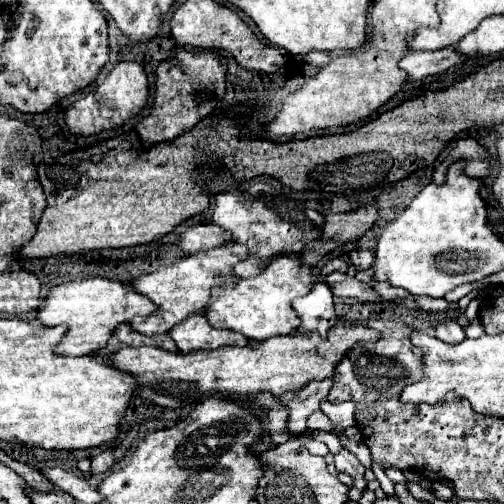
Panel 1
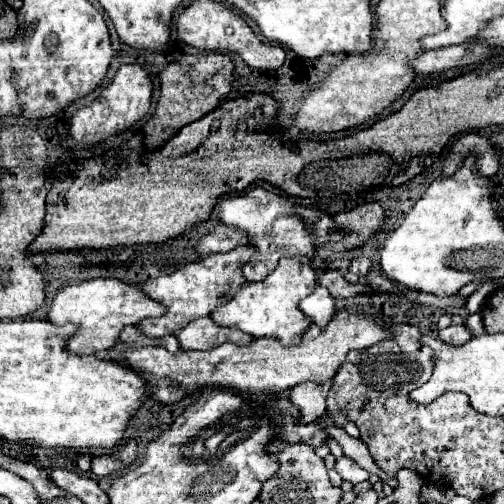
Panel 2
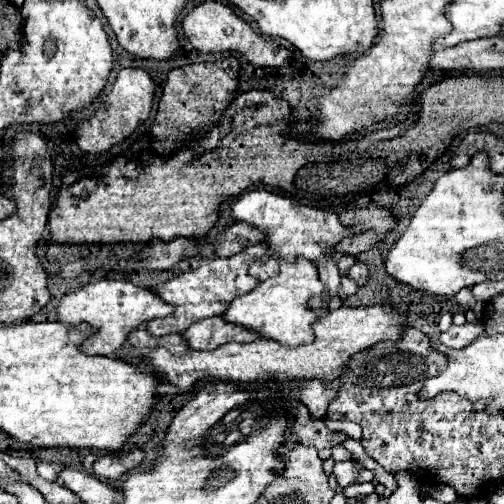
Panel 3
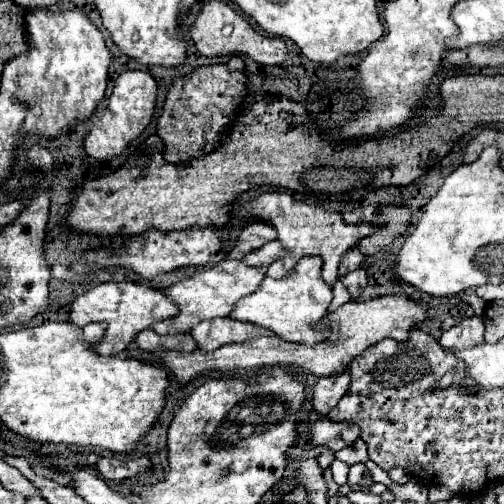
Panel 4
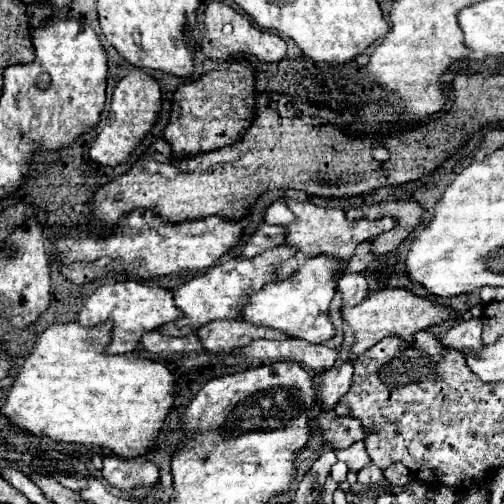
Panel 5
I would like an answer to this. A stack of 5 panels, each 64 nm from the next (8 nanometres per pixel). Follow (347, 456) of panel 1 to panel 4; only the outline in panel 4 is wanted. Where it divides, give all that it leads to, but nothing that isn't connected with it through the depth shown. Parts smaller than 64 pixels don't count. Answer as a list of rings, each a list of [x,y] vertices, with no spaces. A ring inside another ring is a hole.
[[[332,462],[332,476],[334,476],[334,482],[344,486],[348,482],[348,464],[344,462]]]

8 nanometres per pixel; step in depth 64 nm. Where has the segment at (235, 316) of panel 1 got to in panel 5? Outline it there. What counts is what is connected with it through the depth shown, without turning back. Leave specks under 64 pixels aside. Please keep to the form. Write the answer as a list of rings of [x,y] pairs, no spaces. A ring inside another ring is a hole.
[[[328,256],[308,258],[298,272],[286,280],[274,280],[264,284],[262,290],[250,296],[250,302],[242,308],[242,318],[258,326],[270,326],[284,332],[290,338],[300,338],[310,344],[322,344],[334,336],[334,326],[328,318],[328,306],[336,292],[334,262]]]

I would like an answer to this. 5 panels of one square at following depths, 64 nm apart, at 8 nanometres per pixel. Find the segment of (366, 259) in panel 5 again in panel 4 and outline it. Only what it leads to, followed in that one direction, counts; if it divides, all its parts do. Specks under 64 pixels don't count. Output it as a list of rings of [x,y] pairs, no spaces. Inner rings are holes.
[[[356,248],[350,250],[350,252],[342,258],[342,262],[340,262],[340,276],[346,276],[352,268],[358,268],[362,262],[364,262],[364,256],[362,256]]]

